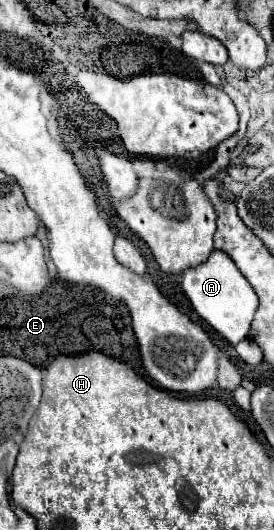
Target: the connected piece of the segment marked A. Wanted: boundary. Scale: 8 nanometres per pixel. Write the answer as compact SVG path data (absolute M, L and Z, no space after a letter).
M214 249L206 263L194 269L188 269L182 279L182 289L190 299L190 303L194 305L196 313L232 345L248 337L256 307L258 307L258 297L252 285L244 279L244 275L238 271L234 261L224 251Z

